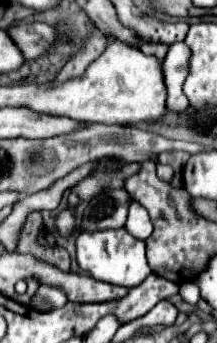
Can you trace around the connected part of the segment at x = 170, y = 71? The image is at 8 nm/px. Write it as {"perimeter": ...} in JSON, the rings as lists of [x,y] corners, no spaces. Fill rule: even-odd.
{"perimeter":[[[179,41],[171,45],[169,55],[163,61],[167,105],[173,111],[185,111],[185,107],[189,107],[189,101],[183,93],[183,83],[189,75],[189,55],[189,47],[183,41]]]}

